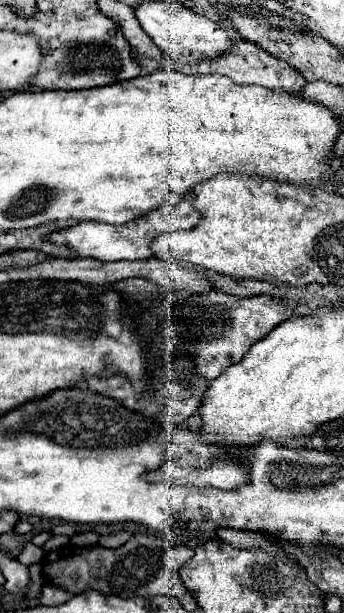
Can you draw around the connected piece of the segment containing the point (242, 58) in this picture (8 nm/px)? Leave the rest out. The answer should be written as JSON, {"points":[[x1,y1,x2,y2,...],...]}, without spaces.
{"points":[[238,40,234,42,234,46,216,56,216,58,206,58,206,60,198,60,198,62,188,62,188,64,182,64,182,62,172,62,170,58,166,60,166,64,160,64,156,62,154,58,148,58,148,56,140,56,140,54,134,54,136,62,140,64,140,68,144,72,152,72,152,70,158,70,158,68,172,68,172,70,178,70,178,72,184,72,184,74,222,74,222,76,228,76,232,78,236,84,258,84,258,86,266,86,266,88,274,88,274,90,288,90,288,92,300,92,304,86,306,86,306,80,286,62,270,56,266,50,262,50,260,46,256,46,254,42,246,42,246,40]]}

